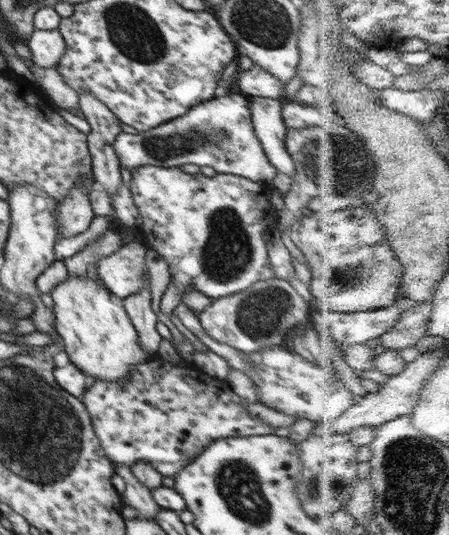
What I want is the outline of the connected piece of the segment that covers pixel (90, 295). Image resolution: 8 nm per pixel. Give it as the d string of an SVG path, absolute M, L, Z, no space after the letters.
M69 275L67 280L59 283L48 296L55 313L55 328L62 338L62 345L71 364L81 372L93 376L95 381L115 381L127 374L141 363L146 363L152 356L138 347L138 335L132 321L123 308L122 299L115 297L103 284L101 278L81 278Z

